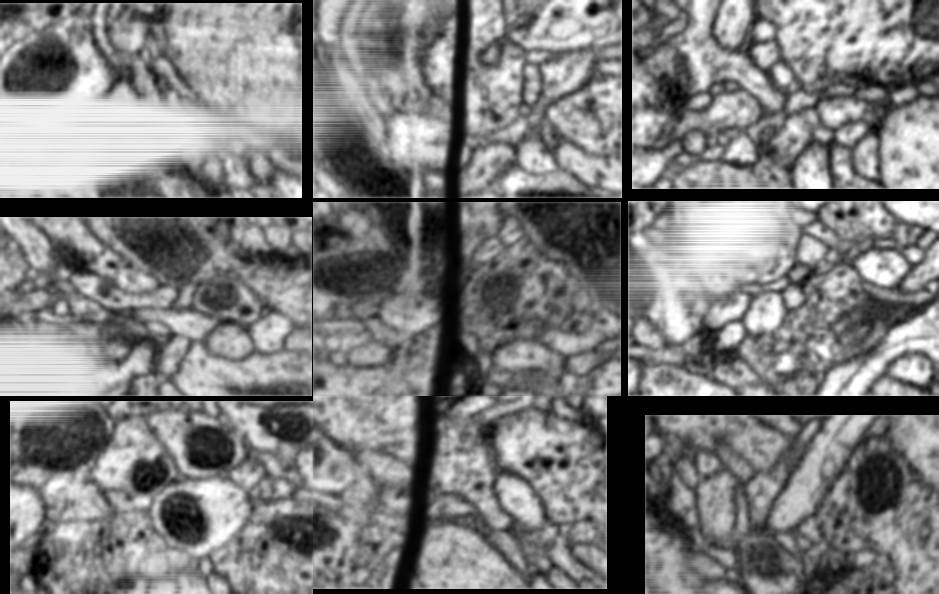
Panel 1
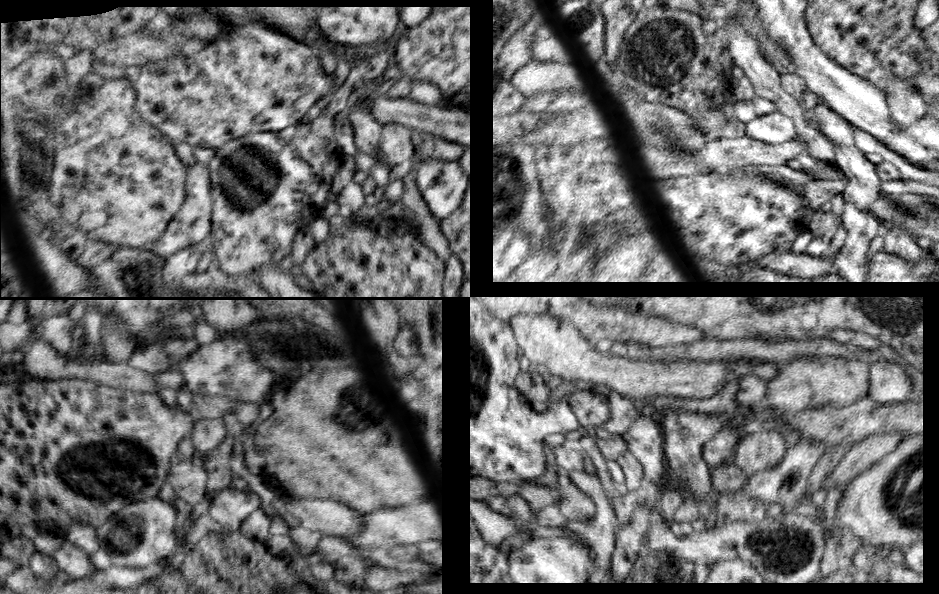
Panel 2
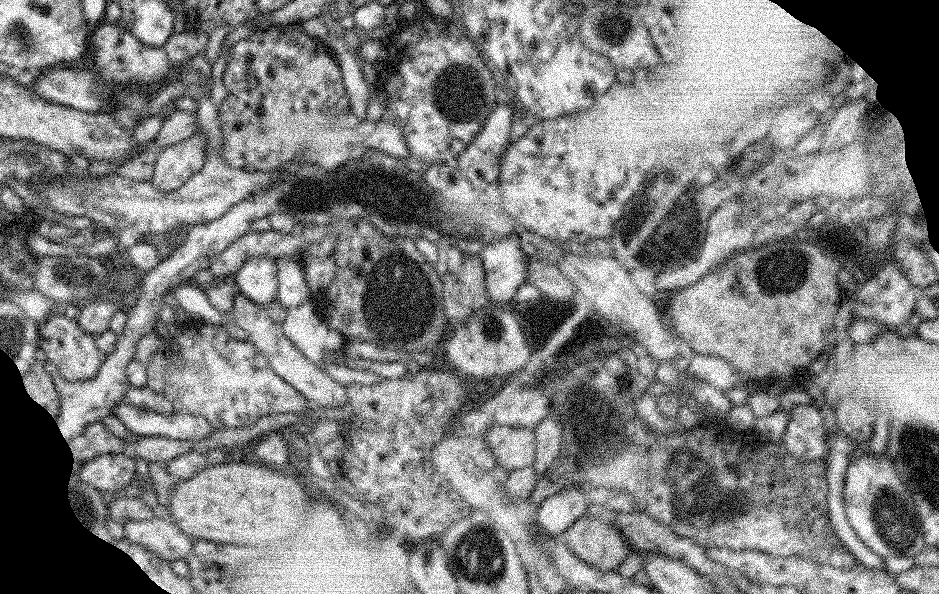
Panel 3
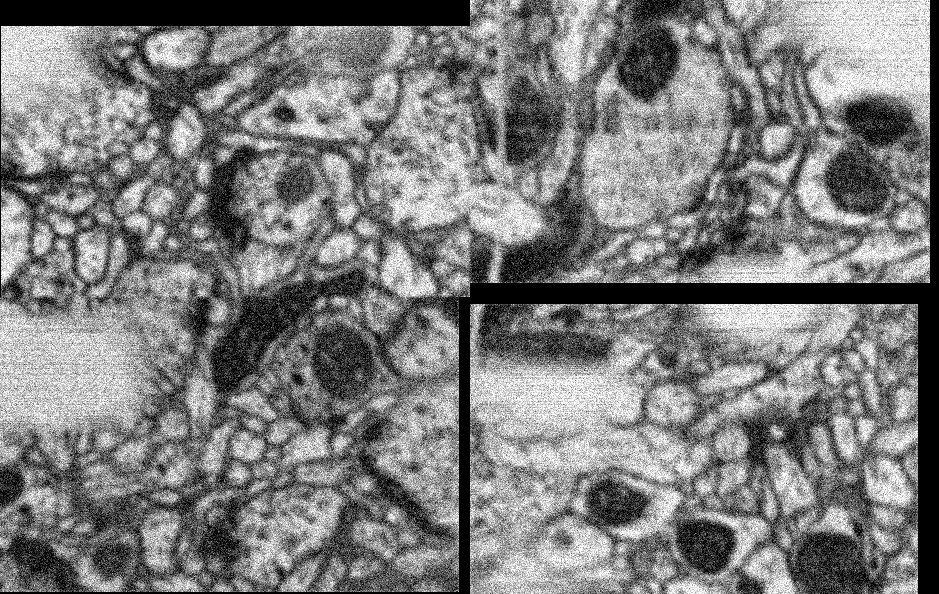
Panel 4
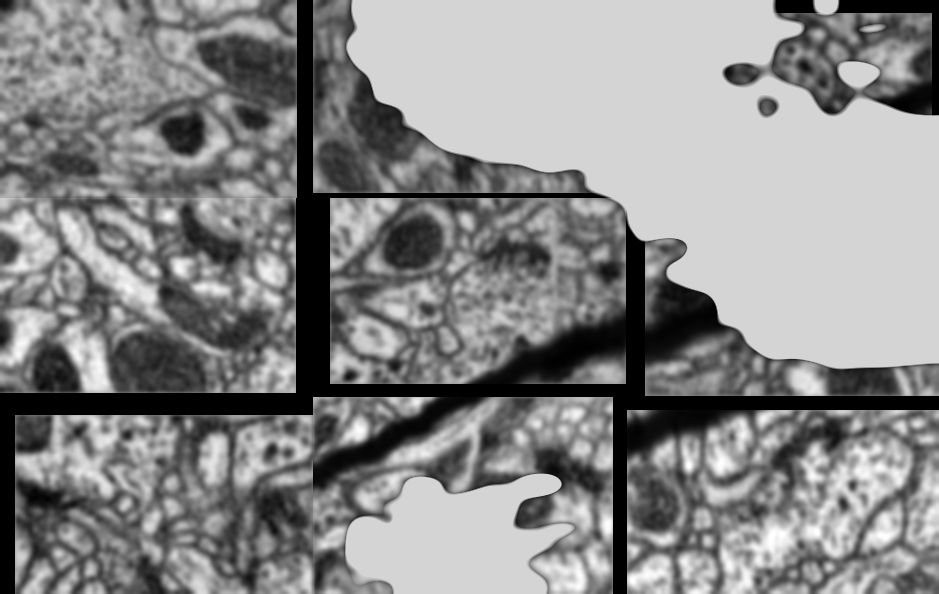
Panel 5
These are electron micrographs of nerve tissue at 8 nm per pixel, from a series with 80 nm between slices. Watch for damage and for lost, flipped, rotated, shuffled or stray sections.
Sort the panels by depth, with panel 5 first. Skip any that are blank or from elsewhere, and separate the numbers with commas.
5, 1, 4, 3, 2

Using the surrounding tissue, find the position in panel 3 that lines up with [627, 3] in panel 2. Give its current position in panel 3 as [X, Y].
[460, 286]

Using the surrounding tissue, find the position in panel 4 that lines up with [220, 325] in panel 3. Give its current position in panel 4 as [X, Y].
[252, 496]

